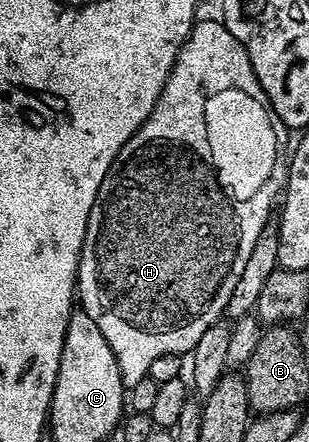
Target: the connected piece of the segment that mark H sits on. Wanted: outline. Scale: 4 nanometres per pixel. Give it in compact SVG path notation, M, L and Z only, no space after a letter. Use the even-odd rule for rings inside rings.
M201 19L196 22L192 33L189 34L185 45L181 49L181 55L177 58L176 65L173 66L171 83L166 85L161 92L161 100L153 108L153 116L141 125L137 134L129 140L128 153L120 166L121 174L117 177L117 186L113 189L113 198L109 201L109 206L105 209L105 222L101 225L101 238L97 241L97 273L106 281L106 285L101 289L101 317L99 324L109 340L109 345L113 348L113 354L117 356L117 362L121 368L121 376L126 382L146 380L150 376L149 368L155 359L168 353L178 353L182 355L192 354L195 348L205 338L206 331L213 325L222 320L221 312L228 305L231 305L231 298L234 296L237 282L243 275L243 267L251 259L251 251L257 245L257 240L266 232L265 220L269 217L269 197L261 193L265 189L265 184L269 181L269 176L273 173L273 168L277 165L277 129L275 124L275 114L269 104L268 97L265 96L265 88L259 83L259 79L253 70L253 63L249 57L237 57L229 55L225 61L225 67L215 65L211 61L211 77L209 77L209 53L241 53L245 46L235 35L226 27L224 20L221 19ZM239 75L247 75L243 79L249 79L255 83L257 89L243 89L251 85L243 85L239 81Z

